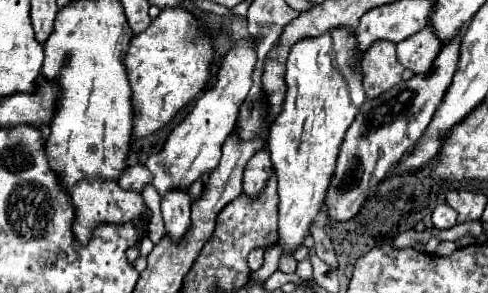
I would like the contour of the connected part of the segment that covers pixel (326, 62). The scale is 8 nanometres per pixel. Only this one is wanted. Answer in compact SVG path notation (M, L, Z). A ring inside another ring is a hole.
M336 28L318 38L304 38L290 50L286 62L288 92L284 110L270 128L268 150L278 176L278 246L288 254L308 236L308 228L322 208L344 132L364 102L362 68L350 72L352 64L348 64L348 54L352 56L352 32L350 28Z

